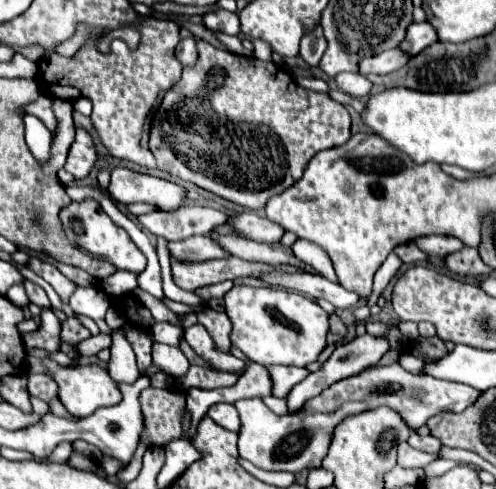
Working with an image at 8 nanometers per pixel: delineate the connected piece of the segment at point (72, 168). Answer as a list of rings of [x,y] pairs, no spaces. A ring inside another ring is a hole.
[[[76,129],[76,139],[70,147],[64,169],[72,173],[76,179],[84,179],[90,173],[90,169],[96,165],[96,161],[98,161],[98,153],[94,139],[86,129]]]

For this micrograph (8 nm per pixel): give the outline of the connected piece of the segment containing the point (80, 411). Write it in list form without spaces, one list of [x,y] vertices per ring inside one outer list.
[[[28,355],[28,373],[50,373],[58,385],[58,399],[66,407],[66,411],[74,417],[92,415],[102,405],[116,405],[120,403],[122,395],[116,383],[110,379],[108,371],[100,365],[78,365],[78,367],[62,367],[52,359],[36,359]]]

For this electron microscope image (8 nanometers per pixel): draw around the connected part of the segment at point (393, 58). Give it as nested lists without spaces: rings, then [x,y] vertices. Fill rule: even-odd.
[[[390,49],[390,51],[384,51],[380,55],[362,59],[360,61],[360,73],[362,75],[368,75],[368,73],[386,75],[386,73],[392,73],[392,71],[404,67],[404,63],[408,63],[408,59],[410,59],[408,53],[404,53],[400,49]]]

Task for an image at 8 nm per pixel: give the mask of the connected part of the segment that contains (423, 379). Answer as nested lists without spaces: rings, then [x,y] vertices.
[[[398,363],[388,367],[370,367],[354,377],[346,377],[336,381],[332,387],[324,389],[320,395],[310,399],[300,411],[288,415],[274,415],[262,399],[240,399],[234,407],[240,413],[242,429],[238,437],[238,451],[242,459],[248,459],[260,469],[266,471],[290,471],[298,473],[302,469],[320,467],[324,455],[328,453],[332,433],[336,425],[340,425],[348,415],[356,415],[368,409],[376,409],[380,405],[388,405],[396,409],[404,421],[418,429],[426,423],[428,417],[454,411],[460,413],[468,405],[472,405],[480,397],[480,391],[454,381],[436,379],[430,375],[412,375],[404,371]]]

